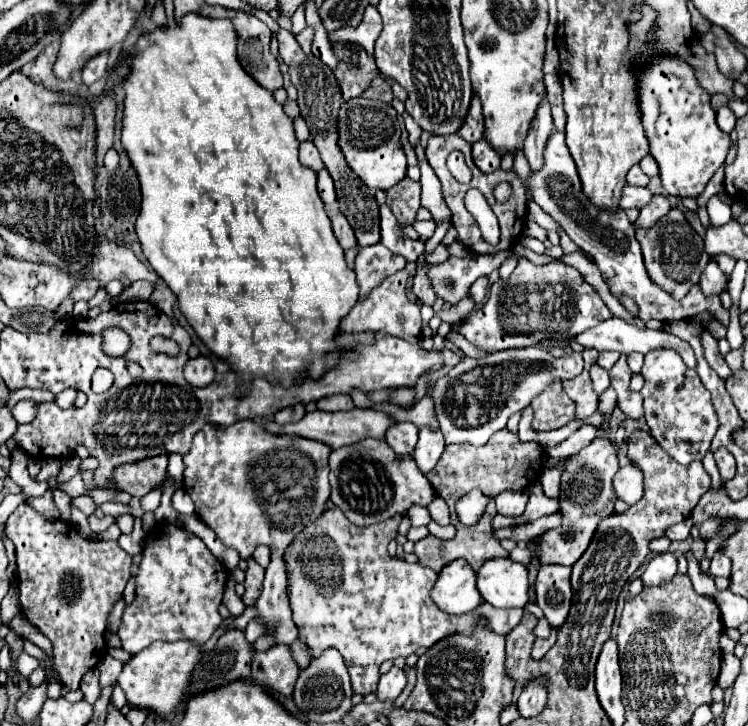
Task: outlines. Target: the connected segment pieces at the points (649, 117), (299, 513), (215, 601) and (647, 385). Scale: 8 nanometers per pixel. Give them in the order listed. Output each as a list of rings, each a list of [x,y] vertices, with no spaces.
[[[662,58],[640,68],[640,110],[650,142],[650,154],[660,168],[662,186],[678,198],[696,198],[704,192],[714,172],[724,164],[730,150],[730,136],[720,132],[710,96],[696,84],[696,76],[680,58]]]
[[[242,420],[240,424],[232,424],[232,428],[212,428],[212,424],[204,424],[200,432],[196,432],[190,452],[184,456],[184,492],[192,498],[196,506],[196,516],[216,532],[216,536],[228,546],[240,552],[242,560],[248,560],[256,546],[266,544],[272,550],[272,562],[266,570],[264,590],[256,602],[256,620],[260,620],[266,630],[264,634],[274,636],[274,644],[290,646],[298,638],[298,628],[292,622],[292,612],[288,608],[286,594],[286,566],[282,560],[284,550],[292,542],[292,538],[304,530],[306,524],[316,520],[330,498],[328,484],[328,456],[332,448],[322,442],[286,436],[286,434],[270,434],[264,430],[262,422]]]
[[[160,522],[152,534],[146,534],[136,576],[136,596],[134,602],[124,608],[122,626],[118,630],[124,650],[136,654],[148,648],[154,640],[190,640],[198,646],[206,644],[222,626],[218,606],[222,602],[226,580],[228,572],[224,564],[198,536],[192,536],[170,522]]]
[[[660,350],[648,352],[640,374],[644,378],[640,394],[644,398],[644,412],[652,438],[680,464],[702,460],[718,430],[718,416],[710,392],[696,376],[696,370],[688,368],[676,352]]]

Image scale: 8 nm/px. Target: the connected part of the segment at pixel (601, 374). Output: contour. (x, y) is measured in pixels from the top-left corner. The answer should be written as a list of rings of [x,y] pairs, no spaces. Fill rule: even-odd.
[[[594,364],[594,366],[590,368],[590,378],[592,378],[592,382],[594,382],[594,390],[596,390],[596,394],[602,394],[602,392],[610,386],[608,370],[600,368],[598,364]]]

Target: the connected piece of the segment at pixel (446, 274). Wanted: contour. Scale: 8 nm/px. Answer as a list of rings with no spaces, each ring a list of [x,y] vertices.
[[[504,250],[496,252],[494,256],[468,254],[466,258],[448,258],[444,264],[432,266],[432,272],[428,272],[428,276],[432,276],[436,294],[442,296],[446,302],[456,304],[458,300],[468,296],[468,290],[476,278],[498,270],[506,258],[513,256],[511,250]]]

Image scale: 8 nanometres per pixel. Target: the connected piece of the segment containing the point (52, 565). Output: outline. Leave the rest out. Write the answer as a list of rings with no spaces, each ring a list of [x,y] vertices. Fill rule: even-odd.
[[[26,502],[6,522],[6,534],[16,546],[20,610],[54,646],[54,666],[72,690],[82,676],[106,656],[106,620],[130,578],[132,556],[118,542],[86,540],[62,520],[48,520]]]

